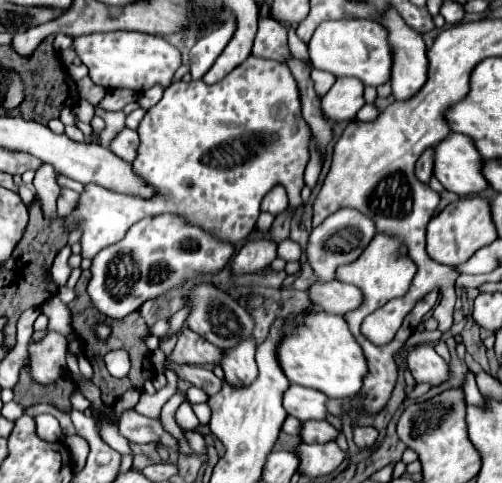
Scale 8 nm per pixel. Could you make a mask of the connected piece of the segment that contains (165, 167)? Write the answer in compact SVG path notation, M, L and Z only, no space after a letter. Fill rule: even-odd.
M251 55L219 83L207 85L201 79L189 83L177 81L169 85L163 99L145 113L137 131L141 143L137 157L131 163L133 173L143 181L149 181L155 195L143 199L111 191L103 185L85 185L75 211L65 217L67 229L81 231L81 257L85 259L95 257L95 253L105 249L105 245L121 241L123 233L135 221L155 217L159 213L185 215L191 223L207 227L207 231L217 233L221 239L239 243L247 239L247 233L251 233L251 225L255 225L261 213L261 199L277 183L287 189L291 207L301 205L303 171L309 161L311 129L301 117L297 83L285 63Z

